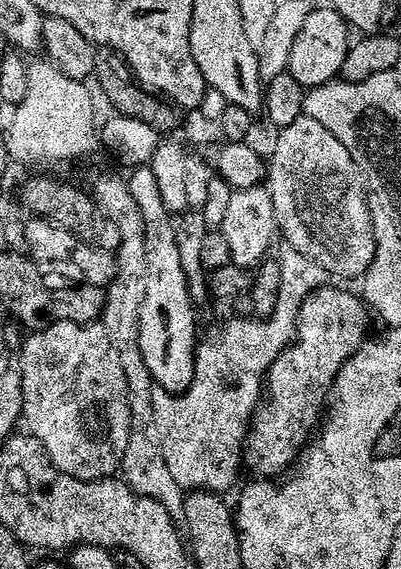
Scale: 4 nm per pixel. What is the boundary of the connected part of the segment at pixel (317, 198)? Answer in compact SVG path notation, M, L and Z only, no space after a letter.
M302 116L295 120L295 124L287 124L280 127L278 134L281 135L278 136L277 143L273 146L273 159L270 160L269 158L267 162L267 188L271 192L271 200L275 204L275 216L277 217L277 224L284 241L297 248L299 252L315 259L319 264L323 264L323 268L327 268L330 275L337 277L338 274L341 278L360 279L369 270L377 248L373 221L369 211L369 195L360 166L357 165L357 162L351 156L351 152L347 152L345 145L335 136L331 136L331 132L327 132L327 128L323 128L323 124L319 124L319 120L311 120Z

